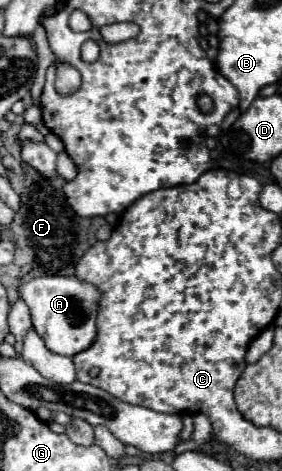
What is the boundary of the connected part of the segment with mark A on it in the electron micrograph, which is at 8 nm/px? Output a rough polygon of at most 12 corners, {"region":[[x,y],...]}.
{"region":[[77,277],[19,287],[33,327],[59,355],[93,343],[99,291]]}

